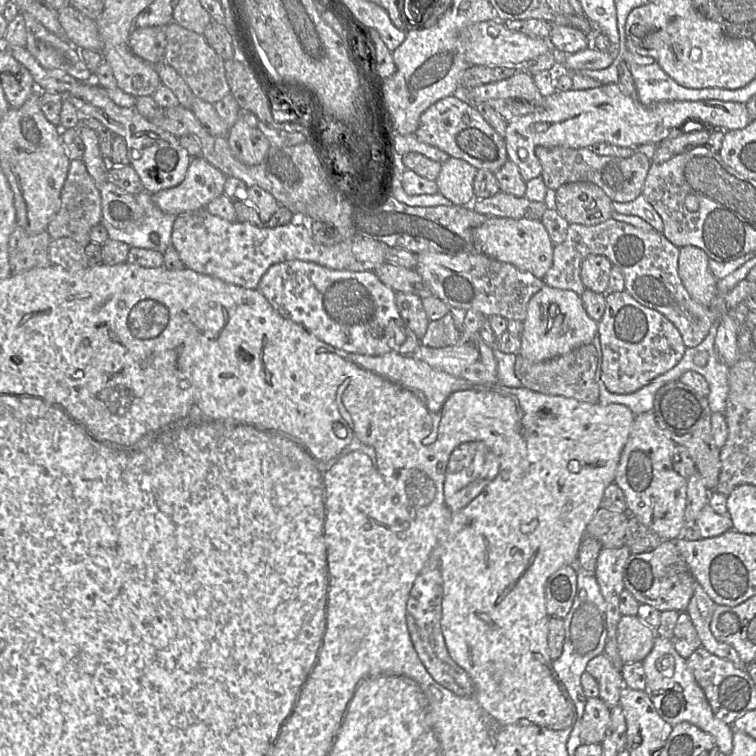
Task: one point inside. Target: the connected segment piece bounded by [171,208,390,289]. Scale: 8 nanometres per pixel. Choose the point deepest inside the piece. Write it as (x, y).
(239, 253)

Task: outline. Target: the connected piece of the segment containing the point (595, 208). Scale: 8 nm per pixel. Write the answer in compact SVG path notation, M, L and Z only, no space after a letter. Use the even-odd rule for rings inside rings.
M571 182L556 191L556 211L569 223L598 225L613 214L613 201L591 182Z

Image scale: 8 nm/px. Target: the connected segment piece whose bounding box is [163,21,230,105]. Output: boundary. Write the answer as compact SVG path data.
M171 21L166 25L166 41L163 61L175 69L196 97L214 105L230 93L224 60L207 43L203 35Z

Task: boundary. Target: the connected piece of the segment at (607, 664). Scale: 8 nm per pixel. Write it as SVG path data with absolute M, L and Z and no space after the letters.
M605 654L592 658L586 670L598 683L598 697L608 706L619 705L621 689L624 681L620 670L617 669Z

